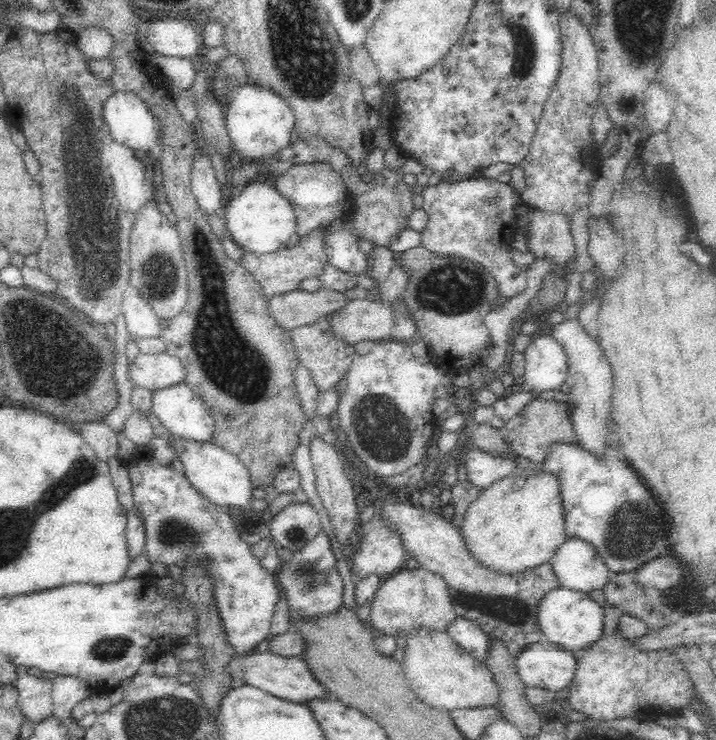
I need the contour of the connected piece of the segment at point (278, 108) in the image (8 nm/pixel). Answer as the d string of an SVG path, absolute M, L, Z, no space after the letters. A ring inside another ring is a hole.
M247 82L225 100L223 107L227 133L244 164L275 158L274 154L290 144L295 116L287 102L274 91Z

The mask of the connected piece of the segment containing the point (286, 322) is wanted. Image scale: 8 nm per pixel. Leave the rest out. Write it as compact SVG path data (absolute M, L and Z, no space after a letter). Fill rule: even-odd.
M301 288L268 299L268 313L288 332L324 314L344 309L349 304L348 299L344 293L327 288L318 292L306 292Z

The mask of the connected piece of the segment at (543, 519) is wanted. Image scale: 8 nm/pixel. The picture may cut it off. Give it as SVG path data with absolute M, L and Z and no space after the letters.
M520 464L514 472L482 489L480 496L468 506L460 529L470 551L482 564L504 573L523 571L550 561L558 547L568 540L562 504L561 478L558 473L540 464L534 468Z

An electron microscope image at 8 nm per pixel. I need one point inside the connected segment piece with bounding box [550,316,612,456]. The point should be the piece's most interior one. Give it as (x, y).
(589, 376)

